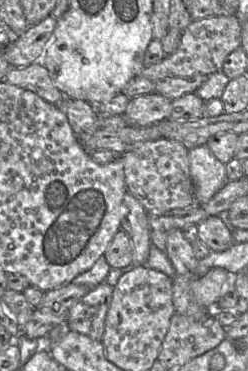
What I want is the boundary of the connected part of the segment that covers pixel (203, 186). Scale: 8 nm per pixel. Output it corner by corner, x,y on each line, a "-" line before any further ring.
206,145
189,149
189,167
198,205
208,202
226,183
225,164

